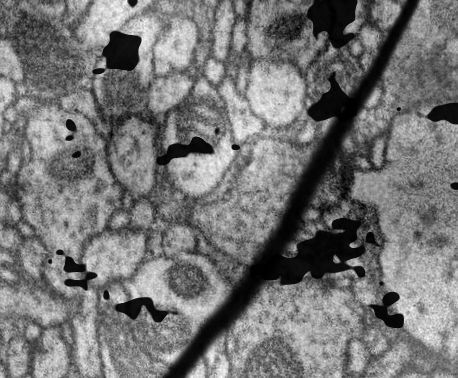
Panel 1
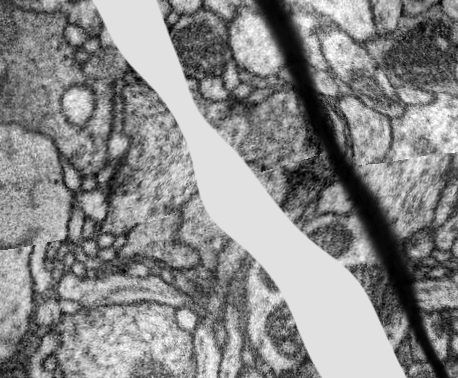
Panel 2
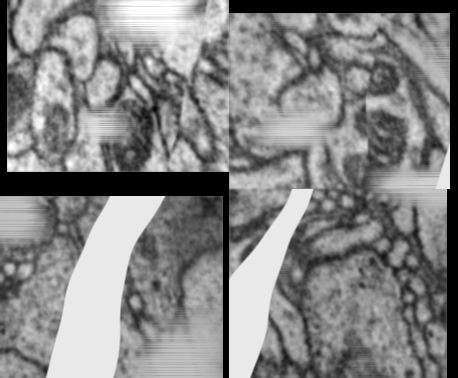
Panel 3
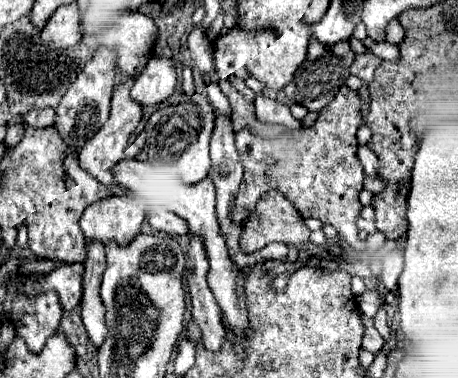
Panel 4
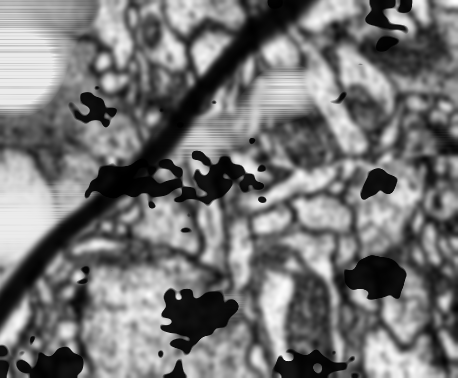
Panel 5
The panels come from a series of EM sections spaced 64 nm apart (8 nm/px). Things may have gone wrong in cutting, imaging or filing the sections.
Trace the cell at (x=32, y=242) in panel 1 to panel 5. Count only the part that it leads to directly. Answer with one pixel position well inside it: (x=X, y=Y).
(x=440, y=203)

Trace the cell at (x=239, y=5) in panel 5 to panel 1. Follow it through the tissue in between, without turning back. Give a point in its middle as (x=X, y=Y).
(x=289, y=18)

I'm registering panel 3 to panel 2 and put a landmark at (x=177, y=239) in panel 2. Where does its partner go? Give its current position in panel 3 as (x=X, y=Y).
(x=243, y=195)

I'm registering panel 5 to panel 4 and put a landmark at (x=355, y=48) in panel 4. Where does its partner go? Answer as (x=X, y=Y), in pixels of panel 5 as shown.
(x=145, y=71)

